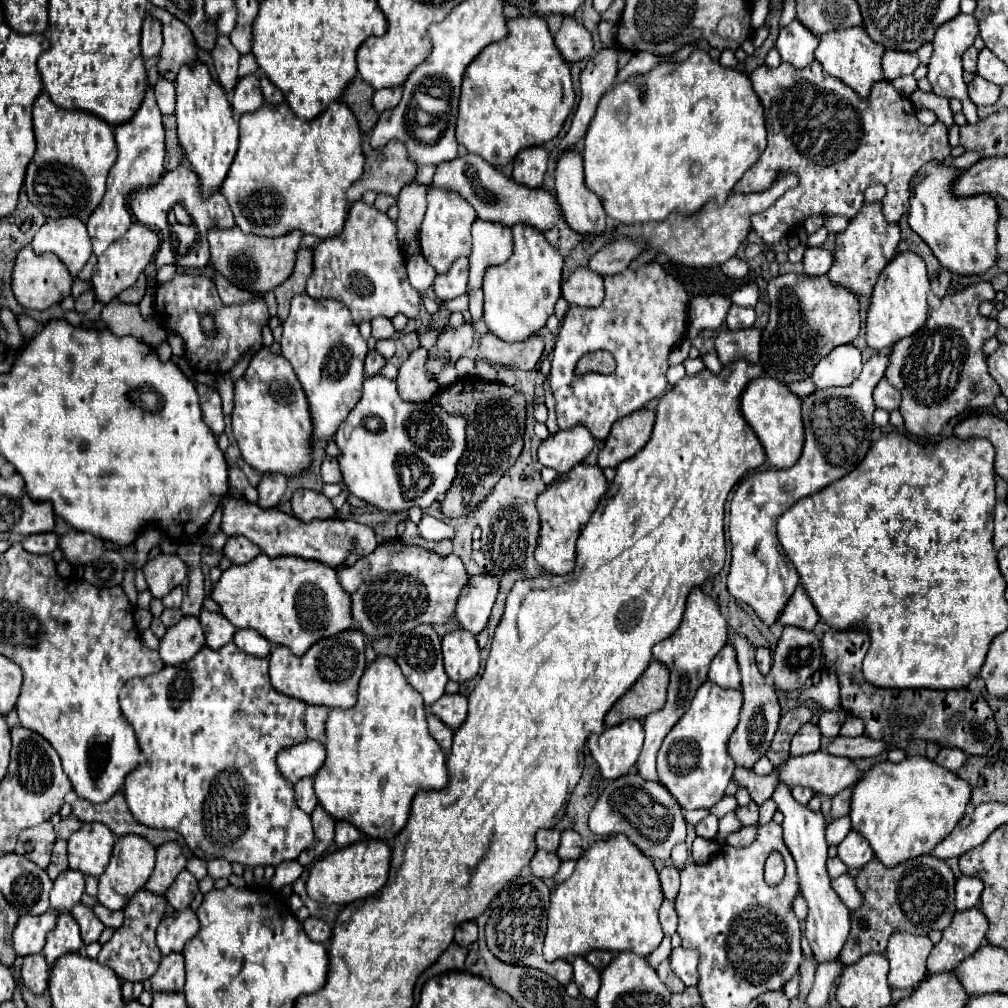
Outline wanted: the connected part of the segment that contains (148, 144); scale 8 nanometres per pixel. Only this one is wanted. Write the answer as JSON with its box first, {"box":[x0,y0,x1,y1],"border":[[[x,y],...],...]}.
{"box":[88,88,166,256],"border":[[[148,88],[146,98],[144,98],[140,110],[134,114],[134,118],[130,122],[114,128],[114,136],[116,136],[116,146],[118,146],[118,160],[110,168],[108,182],[106,182],[106,194],[104,194],[102,202],[98,204],[98,208],[88,218],[88,232],[92,238],[94,256],[100,256],[132,224],[132,214],[128,208],[128,196],[136,188],[154,186],[164,174],[164,156],[166,156],[164,126],[162,126],[162,114],[156,106],[152,88]]]}

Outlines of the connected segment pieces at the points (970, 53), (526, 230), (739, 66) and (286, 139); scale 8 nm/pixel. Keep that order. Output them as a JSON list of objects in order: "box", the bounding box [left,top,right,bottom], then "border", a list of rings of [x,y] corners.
[{"box":[962,46,976,74],"border":[[[970,46],[966,52],[964,52],[964,56],[962,56],[962,60],[964,60],[964,70],[966,72],[972,72],[972,74],[976,74],[976,48],[974,46]]]},{"box":[484,224,562,342],"border":[[[516,224],[514,252],[508,262],[492,266],[484,276],[484,320],[492,334],[506,342],[520,342],[536,334],[554,314],[554,304],[560,298],[562,264],[560,252],[530,224]]]},{"box":[719,49,745,72],"border":[[[725,49],[721,52],[719,63],[726,67],[735,68],[741,72],[745,71],[745,63],[739,62],[734,55],[734,52],[730,49]]]},{"box":[220,102,364,238],"border":[[[286,102],[264,104],[258,112],[240,116],[240,146],[220,192],[234,212],[236,226],[244,234],[278,238],[292,230],[300,230],[304,234],[332,238],[344,228],[346,190],[362,176],[364,160],[362,134],[346,104],[334,102],[326,112],[310,122],[294,116]]]}]

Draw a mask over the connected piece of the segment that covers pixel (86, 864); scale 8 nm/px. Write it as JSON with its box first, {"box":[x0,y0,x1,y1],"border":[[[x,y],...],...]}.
{"box":[68,824,114,878],"border":[[[82,824],[68,840],[70,868],[98,878],[110,862],[112,848],[114,834],[106,824]]]}

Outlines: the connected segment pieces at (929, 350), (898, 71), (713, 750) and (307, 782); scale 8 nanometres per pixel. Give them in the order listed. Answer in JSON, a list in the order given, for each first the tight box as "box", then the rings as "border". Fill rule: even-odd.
[{"box":[886,282,1000,438],"border":[[[978,282],[966,290],[944,296],[940,308],[930,312],[926,324],[914,336],[902,338],[902,340],[898,340],[898,344],[894,344],[886,378],[902,394],[900,412],[904,416],[904,426],[906,426],[908,434],[912,434],[916,438],[938,436],[942,426],[948,424],[952,418],[966,414],[966,412],[980,410],[980,408],[990,408],[994,404],[994,398],[1000,394],[1000,388],[986,370],[986,356],[982,354],[982,344],[990,336],[994,336],[1000,326],[996,320],[984,318],[978,314],[980,302],[994,300],[994,294],[996,292],[990,282]]]},{"box":[882,50,920,80],"border":[[[890,50],[884,54],[884,62],[882,62],[886,80],[894,80],[898,76],[912,74],[918,66],[920,66],[920,60],[918,60],[916,52],[894,52],[894,50]]]},{"box":[656,682,742,810],"border":[[[704,682],[690,704],[690,710],[676,722],[676,726],[664,738],[658,750],[658,764],[656,764],[658,780],[664,786],[668,786],[670,794],[678,800],[678,804],[684,810],[710,808],[724,796],[724,790],[730,784],[734,768],[736,768],[736,764],[732,762],[732,756],[728,754],[726,744],[734,728],[738,726],[740,710],[742,710],[740,690],[728,690],[712,682]],[[686,750],[698,752],[696,766],[684,768],[684,772],[676,772],[678,764],[670,764],[670,758],[674,756],[674,760],[678,760],[680,752],[686,752]]]},{"box":[294,778,318,814],"border":[[[302,778],[300,782],[294,784],[294,790],[296,790],[296,802],[298,802],[298,806],[306,814],[312,814],[312,810],[318,804],[318,798],[314,794],[314,780],[312,778]]]}]

